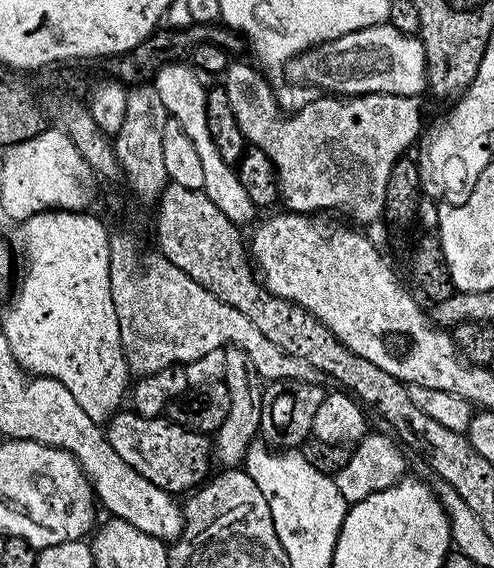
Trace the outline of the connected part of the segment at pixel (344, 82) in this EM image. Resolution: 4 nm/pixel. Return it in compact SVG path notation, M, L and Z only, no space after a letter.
M392 22L375 24L362 30L354 30L350 34L342 34L338 38L318 44L295 56L287 65L287 79L300 86L315 86L328 94L339 94L341 97L368 96L372 92L394 94L405 98L416 98L420 91L428 88L428 63L424 53L424 44L415 35L407 36L399 32Z

